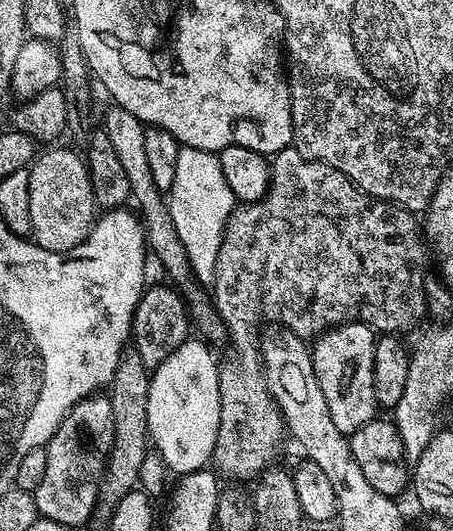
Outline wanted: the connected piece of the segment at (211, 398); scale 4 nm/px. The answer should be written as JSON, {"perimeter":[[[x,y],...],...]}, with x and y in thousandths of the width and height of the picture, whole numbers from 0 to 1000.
{"perimeter":[[[428,635],[338,693],[322,761],[336,842],[386,896],[448,885],[466,870],[486,800],[483,678]]]}

